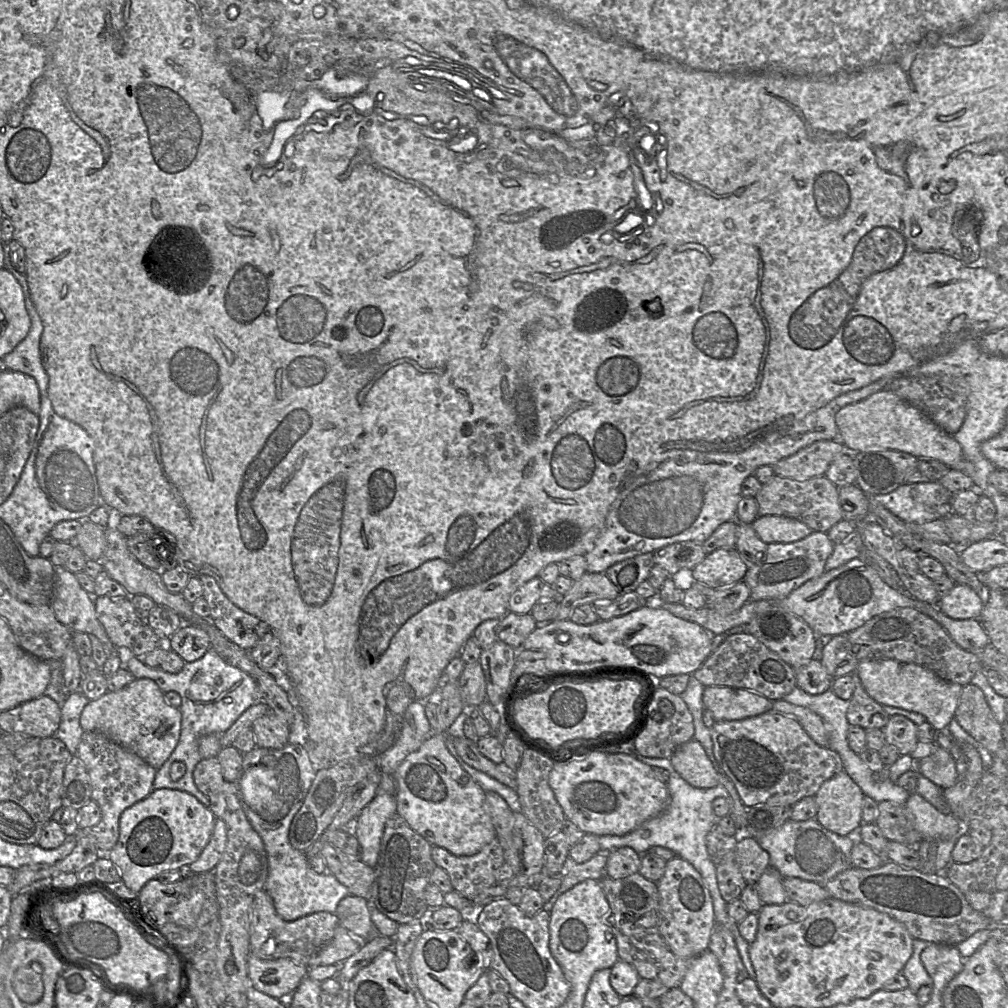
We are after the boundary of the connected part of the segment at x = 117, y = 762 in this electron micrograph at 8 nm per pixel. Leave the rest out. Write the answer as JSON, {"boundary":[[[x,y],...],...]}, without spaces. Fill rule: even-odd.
{"boundary":[[[84,731],[75,756],[84,764],[91,782],[91,799],[100,807],[101,820],[92,828],[83,828],[96,838],[98,858],[108,857],[119,837],[119,821],[122,812],[144,799],[153,791],[157,769],[135,753],[113,742],[97,731]]]}

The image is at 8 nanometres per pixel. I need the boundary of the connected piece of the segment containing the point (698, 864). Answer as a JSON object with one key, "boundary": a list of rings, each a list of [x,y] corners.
{"boundary":[[[637,753],[634,758],[651,767],[659,767],[669,772],[669,780],[666,785],[669,790],[669,802],[662,813],[658,816],[645,821],[636,830],[623,835],[604,835],[599,837],[601,852],[614,851],[621,847],[630,847],[638,854],[643,855],[648,852],[651,847],[660,846],[671,850],[676,857],[680,857],[694,866],[700,873],[705,886],[708,888],[714,907],[715,924],[721,924],[726,927],[733,935],[738,952],[742,962],[752,980],[756,980],[756,973],[749,955],[750,944],[740,935],[738,923],[736,923],[728,914],[727,904],[722,898],[717,881],[717,866],[709,857],[706,846],[706,835],[711,828],[718,823],[719,818],[713,811],[713,801],[716,798],[729,799],[729,793],[723,785],[713,788],[701,789],[688,784],[675,771],[670,759],[668,758],[649,758]]]}

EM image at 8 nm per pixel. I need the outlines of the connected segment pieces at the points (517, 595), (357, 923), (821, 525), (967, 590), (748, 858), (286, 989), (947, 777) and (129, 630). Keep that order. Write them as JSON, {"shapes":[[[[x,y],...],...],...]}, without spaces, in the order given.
{"shapes":[[[[539,576],[526,582],[510,597],[509,612],[528,614],[539,601],[554,600],[561,602],[563,595],[558,593],[552,585],[545,583]]],[[[354,895],[342,899],[336,910],[340,924],[363,944],[379,936],[371,919],[368,900]]],[[[774,475],[770,481],[762,484],[755,497],[758,503],[758,516],[791,517],[805,523],[813,531],[827,533],[833,525],[843,519],[839,504],[839,488],[825,475],[805,481]]],[[[955,584],[947,593],[941,595],[937,606],[952,619],[979,619],[984,607],[980,595],[965,584]]],[[[751,838],[741,839],[735,848],[742,876],[747,883],[757,883],[770,866],[769,854]]],[[[251,953],[247,961],[248,976],[257,990],[281,998],[294,993],[300,982],[308,975],[308,967],[289,958],[260,959]]],[[[940,746],[928,757],[916,760],[915,768],[943,789],[953,786],[958,780],[956,761],[950,752]]],[[[94,597],[96,616],[114,648],[128,653],[145,619],[137,612],[130,597]]]]}

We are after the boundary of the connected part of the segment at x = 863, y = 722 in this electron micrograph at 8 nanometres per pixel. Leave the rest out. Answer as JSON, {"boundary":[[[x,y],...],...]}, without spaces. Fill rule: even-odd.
{"boundary":[[[856,672],[852,674],[852,677],[854,692],[847,710],[848,723],[863,729],[883,729],[890,716],[882,709],[881,704],[868,695]]]}

